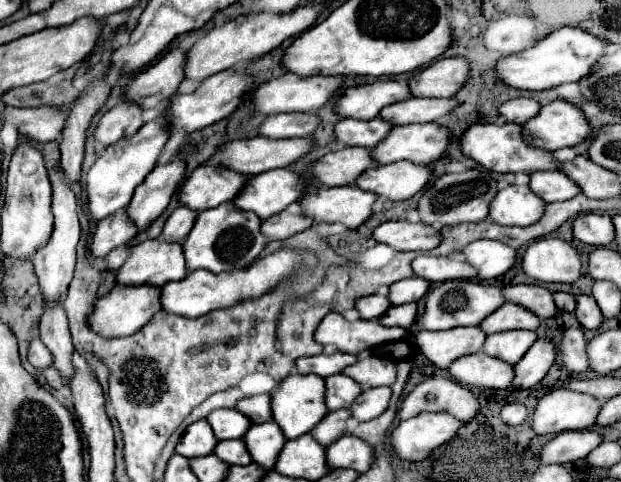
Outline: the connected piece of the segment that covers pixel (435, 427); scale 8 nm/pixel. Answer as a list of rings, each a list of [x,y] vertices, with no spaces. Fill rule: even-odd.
[[[422,412],[398,424],[390,440],[396,454],[404,460],[424,460],[432,450],[452,440],[462,422],[446,412]]]

